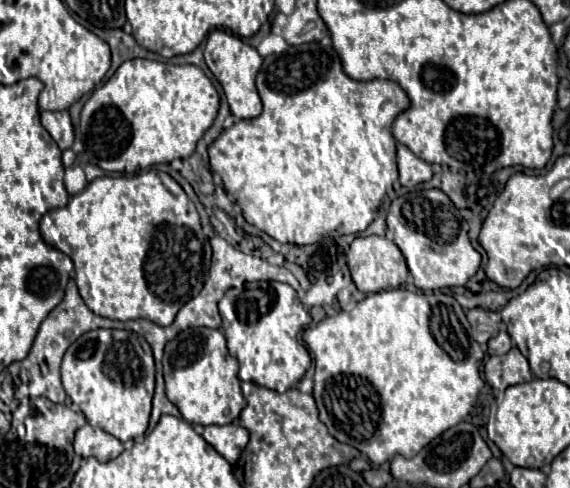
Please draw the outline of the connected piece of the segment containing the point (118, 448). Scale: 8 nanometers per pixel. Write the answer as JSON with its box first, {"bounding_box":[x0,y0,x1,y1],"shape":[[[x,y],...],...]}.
{"bounding_box":[74,425,124,461],"shape":[[[84,425],[76,431],[74,451],[80,457],[96,457],[98,461],[110,461],[124,451],[124,445],[100,427]]]}

